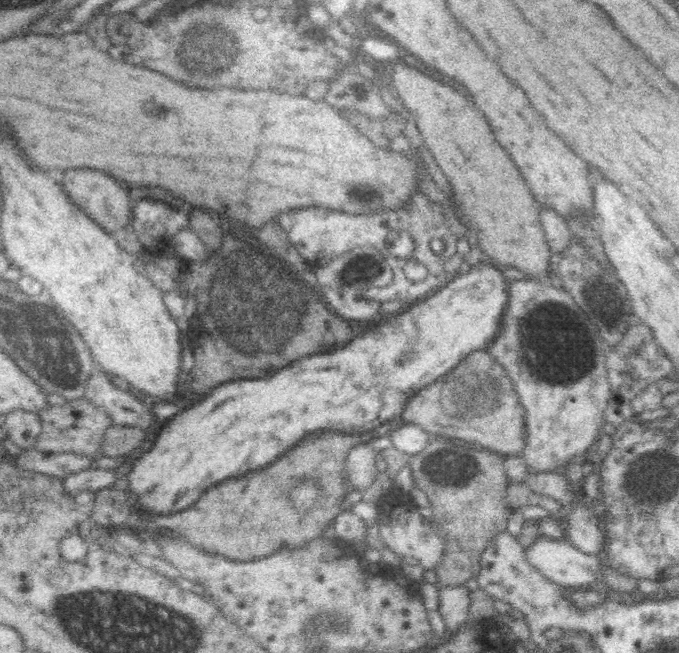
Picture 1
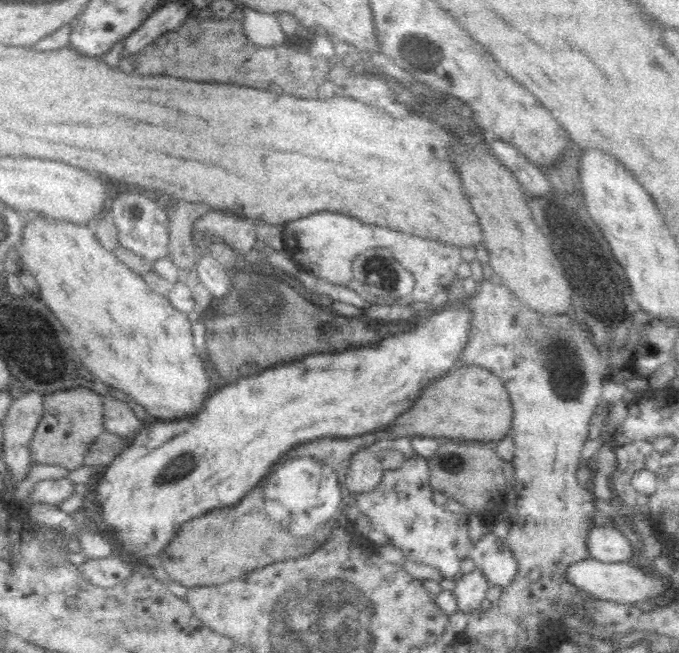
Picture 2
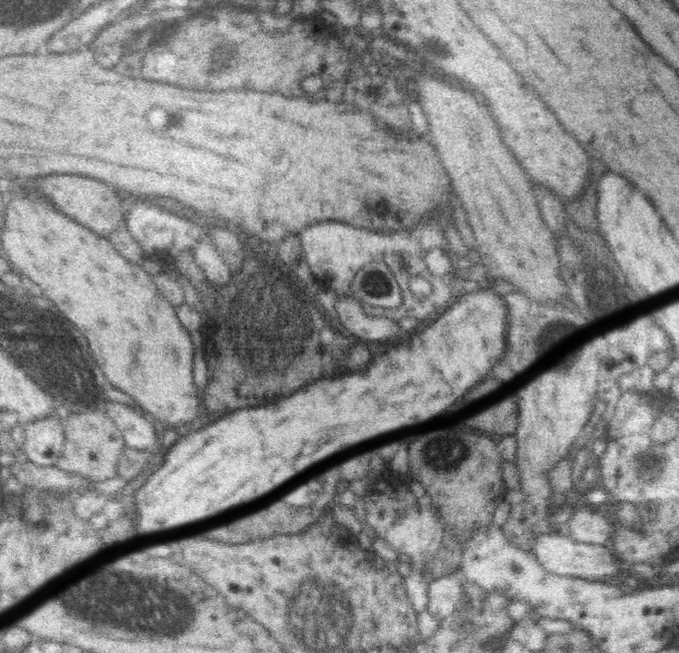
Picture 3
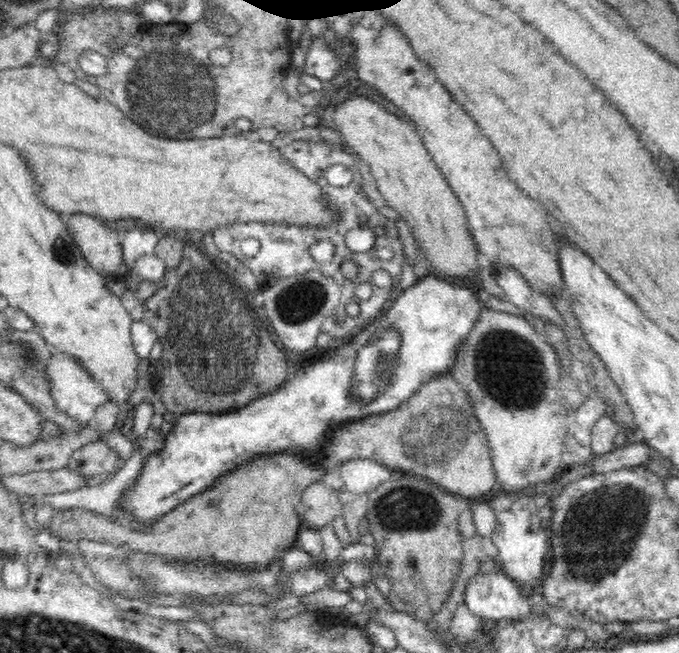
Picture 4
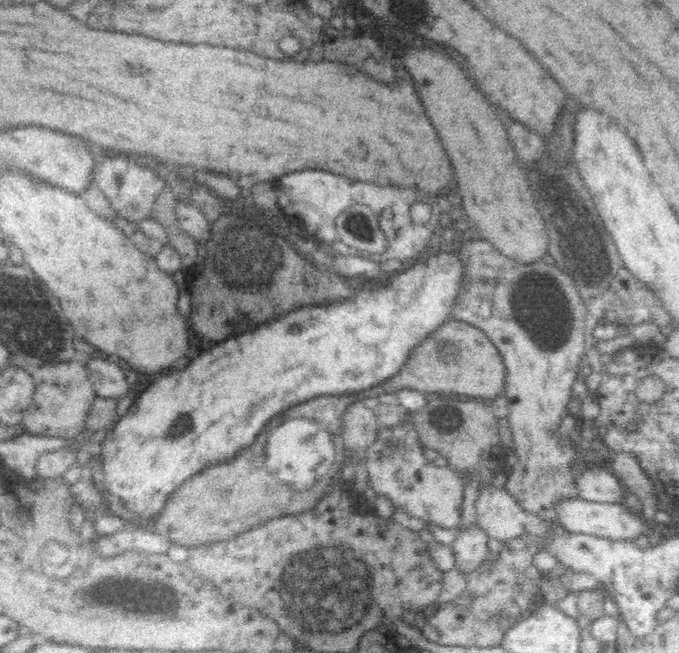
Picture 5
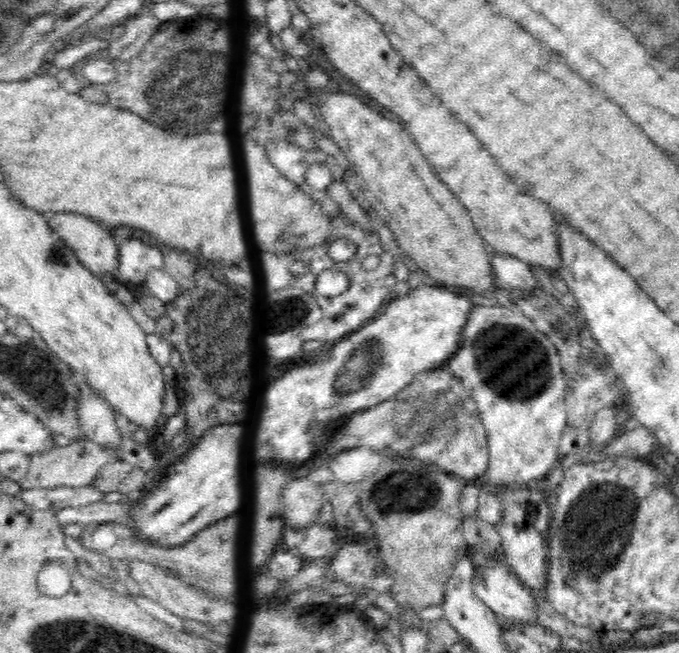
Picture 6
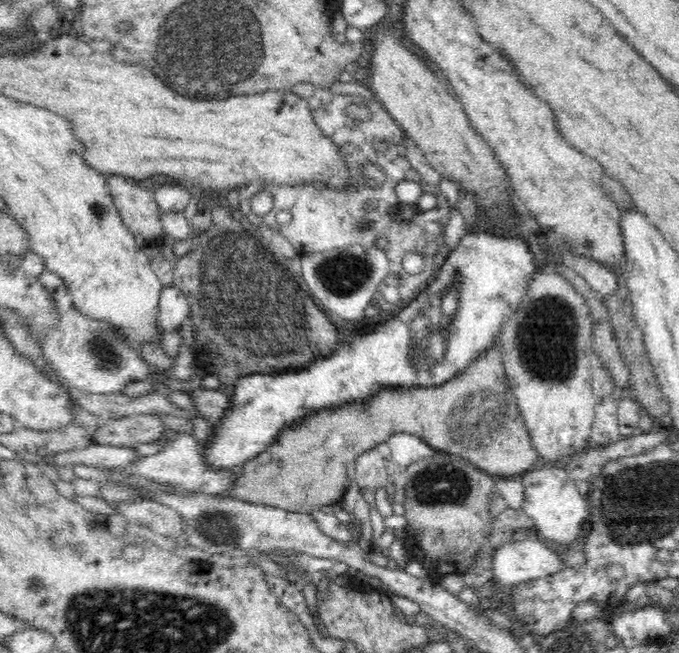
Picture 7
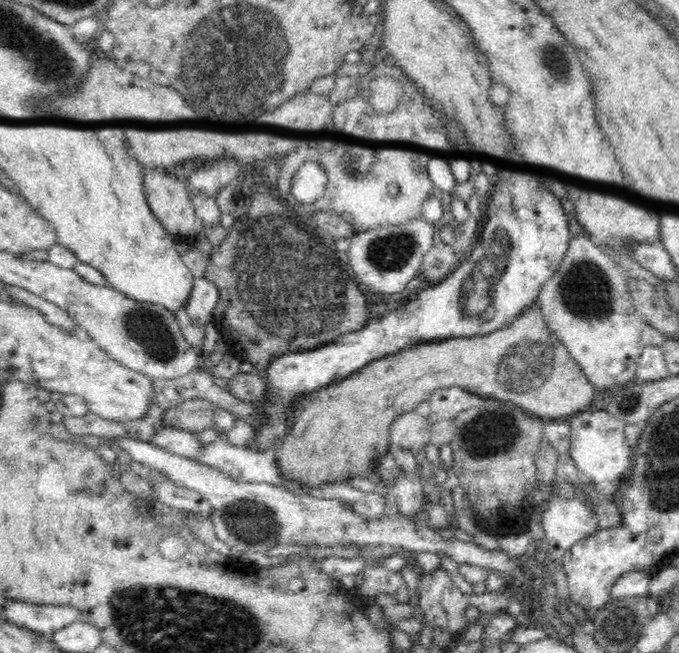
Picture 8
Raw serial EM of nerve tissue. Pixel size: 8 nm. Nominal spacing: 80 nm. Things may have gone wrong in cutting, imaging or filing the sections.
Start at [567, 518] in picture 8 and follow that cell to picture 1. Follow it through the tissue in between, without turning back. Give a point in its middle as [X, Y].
[561, 562]

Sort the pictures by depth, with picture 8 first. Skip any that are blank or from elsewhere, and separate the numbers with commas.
8, 7, 4, 6, 1, 3, 5, 2

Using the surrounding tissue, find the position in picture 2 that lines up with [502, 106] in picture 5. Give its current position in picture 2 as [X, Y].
[514, 155]

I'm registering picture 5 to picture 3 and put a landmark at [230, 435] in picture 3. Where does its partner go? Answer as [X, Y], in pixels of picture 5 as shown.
[212, 368]

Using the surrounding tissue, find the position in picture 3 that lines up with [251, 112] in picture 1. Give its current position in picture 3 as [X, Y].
[267, 117]

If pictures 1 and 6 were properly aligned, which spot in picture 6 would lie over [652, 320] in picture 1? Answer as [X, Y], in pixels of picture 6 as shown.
[611, 345]

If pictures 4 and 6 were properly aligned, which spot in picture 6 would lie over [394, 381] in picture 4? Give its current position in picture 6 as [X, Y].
[386, 372]

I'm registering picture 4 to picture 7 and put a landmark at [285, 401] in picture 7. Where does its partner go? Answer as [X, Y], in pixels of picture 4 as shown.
[219, 440]

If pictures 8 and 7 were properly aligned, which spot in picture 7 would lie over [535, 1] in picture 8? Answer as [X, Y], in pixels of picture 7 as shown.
[508, 39]

